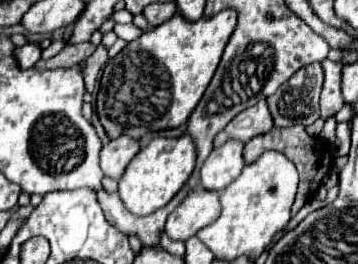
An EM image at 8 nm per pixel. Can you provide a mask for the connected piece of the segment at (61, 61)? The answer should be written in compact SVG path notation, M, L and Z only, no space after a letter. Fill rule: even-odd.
M83 42L83 44L75 44L75 46L65 46L55 58L51 60L41 60L37 64L37 68L69 68L69 66L77 66L77 62L83 62L85 58L89 58L95 52L95 44L91 42Z

